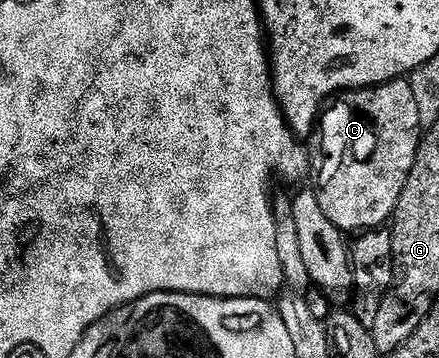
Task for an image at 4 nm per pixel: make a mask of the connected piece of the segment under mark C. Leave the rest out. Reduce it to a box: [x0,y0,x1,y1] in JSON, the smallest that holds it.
[314,78,422,233]

